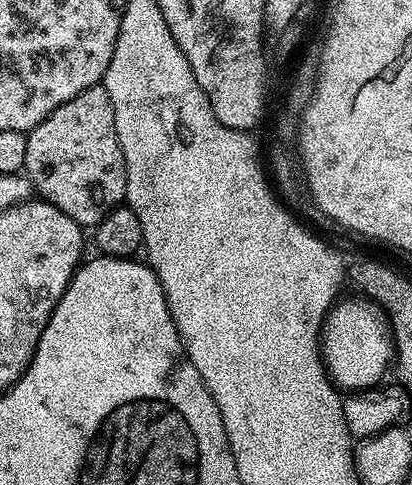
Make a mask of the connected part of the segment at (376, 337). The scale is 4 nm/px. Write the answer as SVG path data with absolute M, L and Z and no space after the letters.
M362 301L344 303L334 309L326 323L326 357L334 371L334 377L344 385L368 385L382 371L388 357L388 329L384 325L384 317L378 313L374 321L382 321L382 325L370 325L370 305Z

